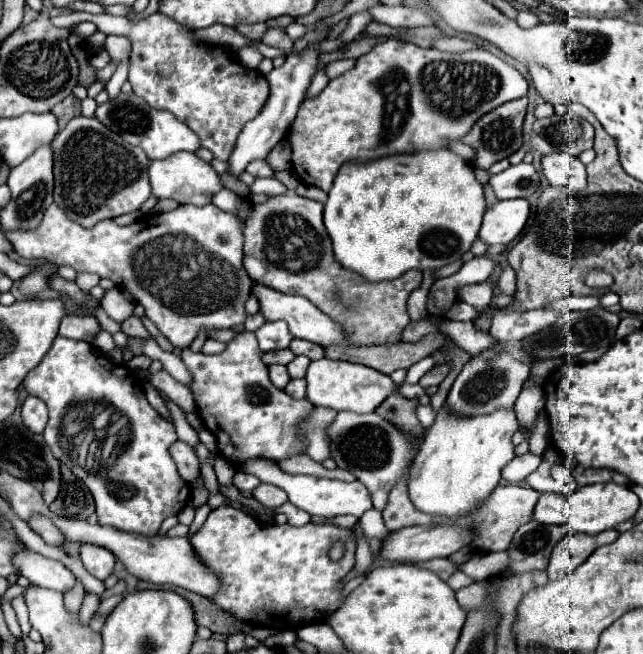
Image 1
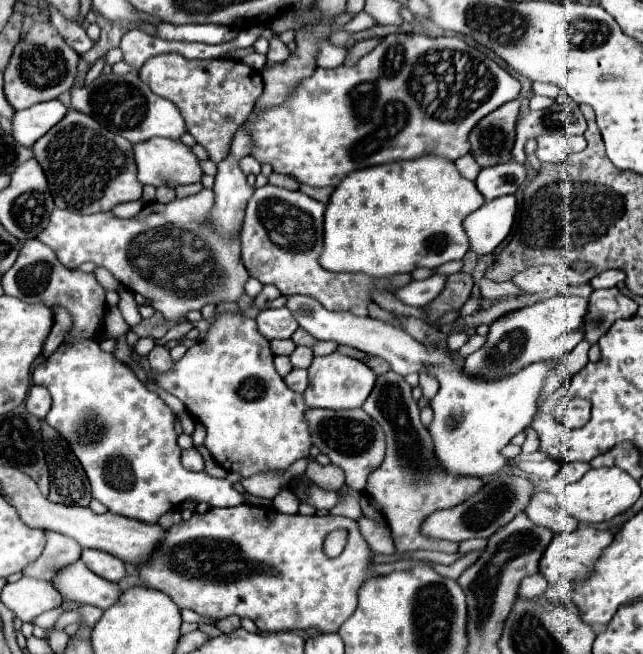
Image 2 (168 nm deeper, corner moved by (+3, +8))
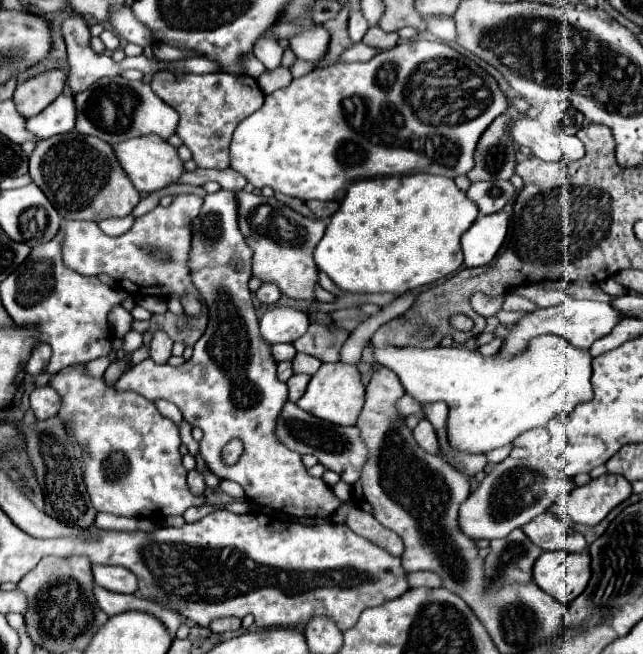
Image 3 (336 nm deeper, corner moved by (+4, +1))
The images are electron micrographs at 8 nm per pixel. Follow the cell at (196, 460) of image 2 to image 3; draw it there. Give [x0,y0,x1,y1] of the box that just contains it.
[187,469,205,495]

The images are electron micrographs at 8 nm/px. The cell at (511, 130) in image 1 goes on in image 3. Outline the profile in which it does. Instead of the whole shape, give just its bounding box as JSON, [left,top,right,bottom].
[467,115,517,181]

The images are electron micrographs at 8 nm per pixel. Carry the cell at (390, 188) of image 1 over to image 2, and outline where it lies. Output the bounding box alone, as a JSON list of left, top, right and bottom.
[318,156,484,278]

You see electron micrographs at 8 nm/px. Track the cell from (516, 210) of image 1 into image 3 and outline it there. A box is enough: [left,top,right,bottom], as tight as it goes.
[461,211,509,267]

